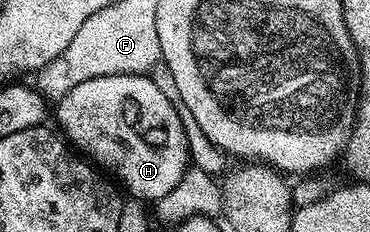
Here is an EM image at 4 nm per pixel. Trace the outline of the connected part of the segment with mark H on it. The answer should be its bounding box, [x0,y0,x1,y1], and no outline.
[55,74,190,201]

